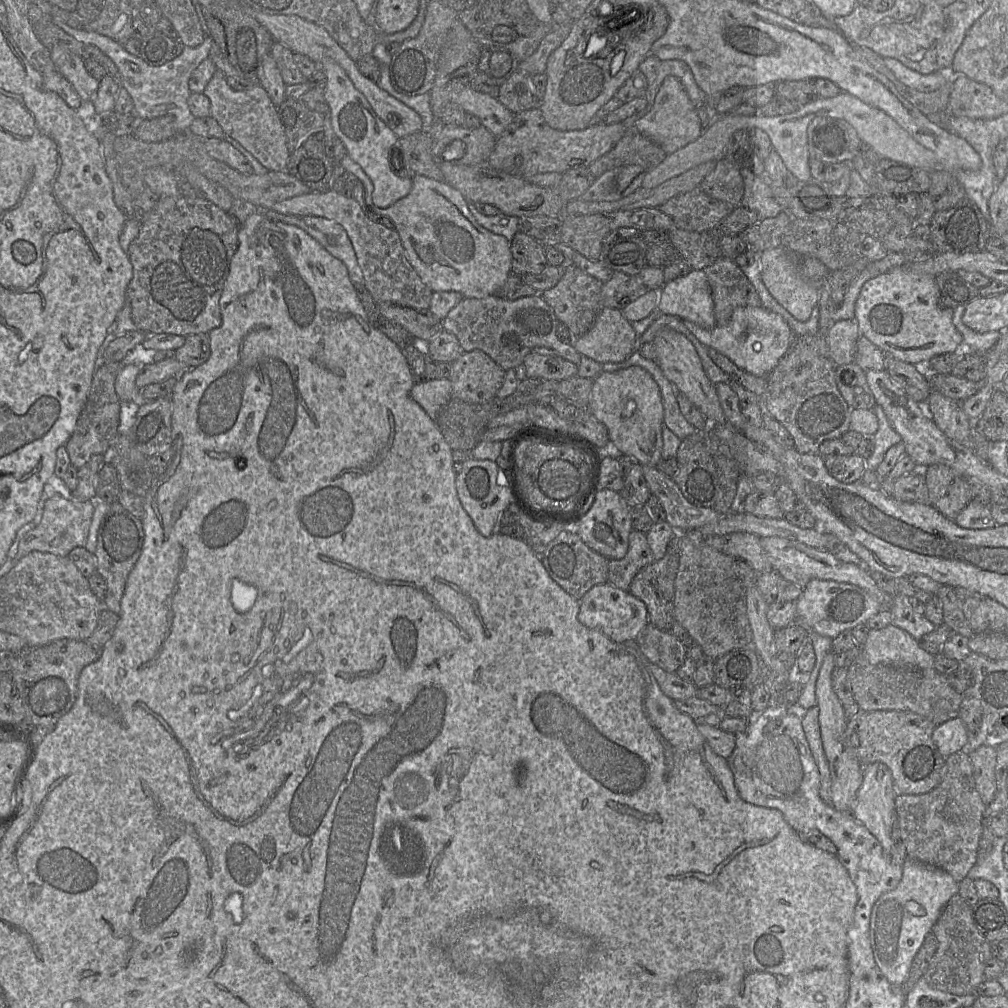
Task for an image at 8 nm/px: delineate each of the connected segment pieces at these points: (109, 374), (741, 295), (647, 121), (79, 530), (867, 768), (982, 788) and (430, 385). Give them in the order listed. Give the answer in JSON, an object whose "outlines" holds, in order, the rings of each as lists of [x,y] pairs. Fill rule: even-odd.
{"outlines":[[[[123,360],[100,363],[95,370],[87,402],[79,415],[73,434],[65,444],[71,465],[76,468],[84,466],[93,455],[104,455],[119,434],[120,400],[115,392],[115,380],[124,366]]],[[[721,257],[703,271],[711,289],[717,325],[726,325],[739,307],[762,306],[756,289],[733,260]]],[[[667,76],[655,97],[652,109],[634,122],[634,128],[671,154],[695,141],[702,133],[697,108],[691,103],[684,87],[674,76]]],[[[60,493],[47,499],[38,524],[27,530],[19,539],[16,559],[21,559],[33,551],[48,552],[68,557],[76,547],[85,547],[95,504],[91,501],[77,501]]],[[[875,762],[863,766],[863,780],[857,791],[852,815],[871,832],[881,844],[885,855],[890,855],[892,848],[892,826],[896,817],[895,798],[896,790],[890,769],[883,763]]],[[[988,744],[969,752],[975,786],[986,805],[993,801],[996,793],[996,755],[996,747]]],[[[433,379],[417,383],[412,386],[410,397],[435,421],[441,409],[452,397],[452,383],[449,379]]]]}

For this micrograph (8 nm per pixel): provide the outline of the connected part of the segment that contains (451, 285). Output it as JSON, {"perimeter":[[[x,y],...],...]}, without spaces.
{"perimeter":[[[349,156],[339,165],[362,183],[368,209],[392,222],[409,263],[432,292],[452,291],[464,298],[485,298],[504,285],[511,274],[510,241],[479,225],[458,190],[445,181],[415,176],[407,196],[387,208],[379,208],[372,200],[373,184],[361,166]]]}

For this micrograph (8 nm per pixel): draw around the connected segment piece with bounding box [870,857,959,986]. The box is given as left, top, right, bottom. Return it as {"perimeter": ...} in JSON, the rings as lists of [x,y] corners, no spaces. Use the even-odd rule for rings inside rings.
{"perimeter":[[[908,857],[902,868],[899,884],[879,897],[870,917],[870,943],[874,959],[883,975],[895,986],[903,986],[908,979],[912,961],[925,936],[932,932],[943,908],[959,890],[959,883],[940,868]]]}

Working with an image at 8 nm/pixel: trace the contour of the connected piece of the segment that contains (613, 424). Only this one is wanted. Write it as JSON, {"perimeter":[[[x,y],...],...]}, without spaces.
{"perimeter":[[[630,366],[614,372],[602,371],[593,380],[588,409],[599,422],[605,425],[610,441],[624,456],[633,458],[642,466],[656,467],[662,459],[664,410],[659,386],[645,369],[639,366]]]}

